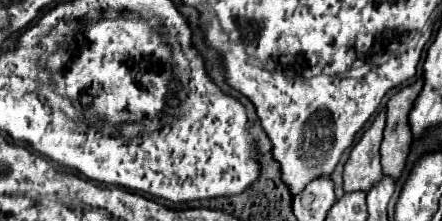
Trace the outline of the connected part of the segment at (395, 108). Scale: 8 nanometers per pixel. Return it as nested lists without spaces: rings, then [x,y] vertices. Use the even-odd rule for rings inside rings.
[[[417,79],[413,85],[403,87],[387,101],[387,127],[381,143],[381,165],[383,173],[399,179],[405,167],[409,145],[413,141],[409,113],[417,95],[421,93],[423,79]]]

